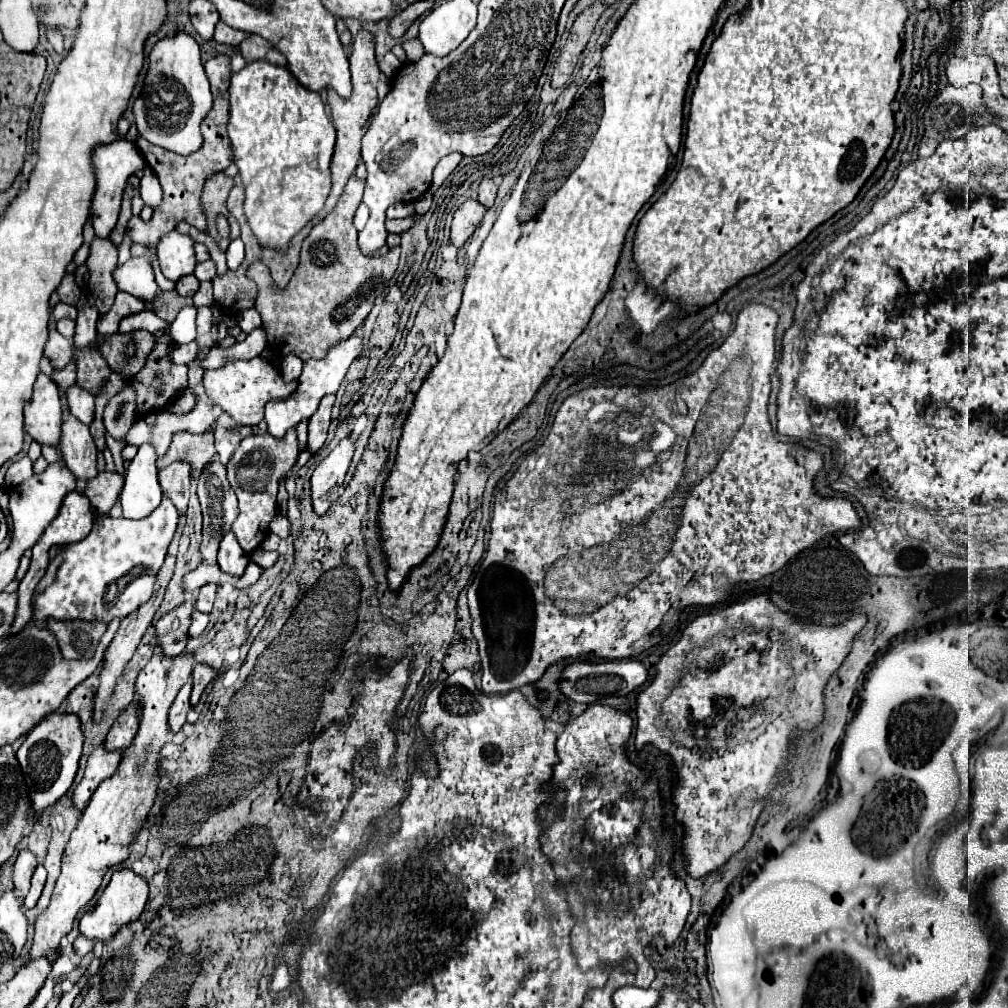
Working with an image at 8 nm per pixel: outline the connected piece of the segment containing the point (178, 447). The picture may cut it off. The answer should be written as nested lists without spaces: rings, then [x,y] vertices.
[[[181,431],[173,437],[173,443],[169,445],[165,457],[159,459],[159,469],[167,467],[177,459],[185,459],[193,465],[193,469],[201,471],[213,459],[213,455],[215,455],[215,445],[213,445],[211,433],[193,435],[193,433]]]

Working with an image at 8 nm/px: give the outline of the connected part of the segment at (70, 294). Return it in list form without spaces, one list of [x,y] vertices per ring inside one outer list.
[[[67,273],[61,281],[61,285],[57,287],[57,295],[63,303],[69,303],[69,305],[75,305],[79,301],[79,295],[81,295],[81,287],[75,283],[75,275],[73,273]]]

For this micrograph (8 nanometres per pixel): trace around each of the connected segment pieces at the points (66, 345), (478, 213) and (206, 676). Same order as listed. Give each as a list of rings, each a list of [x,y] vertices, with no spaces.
[[[51,329],[45,345],[45,357],[49,357],[57,369],[63,369],[73,359],[73,353],[75,353],[73,341],[59,335],[55,329]]]
[[[467,199],[453,215],[451,243],[455,247],[461,247],[471,237],[475,227],[481,223],[485,213],[487,213],[487,209],[483,207],[483,203],[477,203],[477,199]]]
[[[195,665],[193,669],[193,691],[191,691],[191,705],[195,707],[205,691],[205,687],[217,677],[217,671],[207,665]]]

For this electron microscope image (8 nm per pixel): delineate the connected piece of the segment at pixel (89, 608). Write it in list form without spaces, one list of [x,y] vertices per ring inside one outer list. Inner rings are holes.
[[[163,495],[161,505],[153,511],[153,515],[141,519],[141,521],[131,521],[125,517],[101,517],[101,521],[97,523],[97,527],[91,529],[89,537],[85,537],[79,543],[73,545],[65,545],[65,559],[57,571],[55,583],[49,585],[45,589],[45,593],[35,595],[35,603],[37,603],[37,611],[33,613],[33,621],[41,627],[45,627],[45,621],[49,617],[55,619],[101,619],[105,623],[109,623],[113,617],[127,617],[131,611],[135,611],[135,607],[139,607],[141,603],[145,603],[151,593],[153,593],[153,581],[155,575],[159,571],[159,567],[163,565],[167,547],[171,543],[171,537],[175,533],[177,527],[177,509],[169,503],[169,497]],[[109,591],[115,591],[115,597],[109,599]]]

